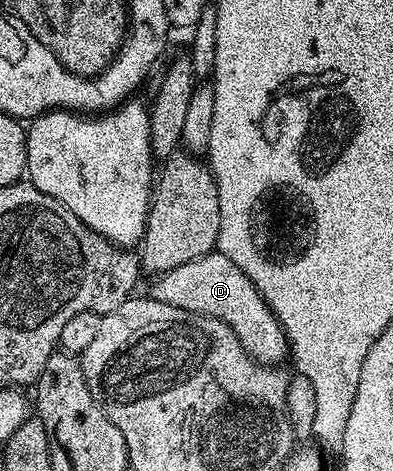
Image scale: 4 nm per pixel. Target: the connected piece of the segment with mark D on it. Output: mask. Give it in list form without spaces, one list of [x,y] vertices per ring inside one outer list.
[[[214,250],[203,258],[183,262],[183,266],[175,266],[175,270],[162,272],[152,283],[147,292],[148,299],[182,308],[197,316],[219,318],[219,322],[235,330],[235,338],[239,338],[249,357],[258,364],[277,366],[284,356],[286,359],[290,355],[285,331],[251,278],[247,278],[247,274],[243,274],[243,270],[239,270],[239,266],[235,266],[235,262],[221,252]]]

